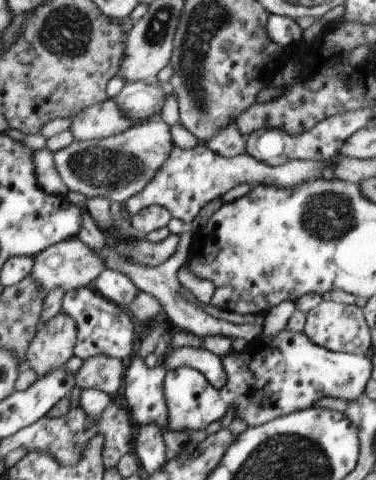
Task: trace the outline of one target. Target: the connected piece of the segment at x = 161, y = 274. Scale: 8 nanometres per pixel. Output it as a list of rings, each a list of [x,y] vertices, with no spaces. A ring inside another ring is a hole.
[[[65,190],[64,194],[65,197],[69,199],[69,202],[75,204],[75,206],[81,210],[81,214],[83,214],[81,230],[79,230],[79,234],[77,234],[77,237],[81,239],[81,242],[87,244],[97,256],[101,256],[101,260],[103,260],[103,264],[105,264],[106,268],[119,270],[119,272],[127,274],[127,276],[133,280],[133,284],[137,286],[139,291],[148,292],[151,296],[155,296],[155,298],[161,302],[161,306],[163,306],[163,317],[168,320],[169,325],[179,326],[181,330],[193,333],[199,338],[207,338],[207,336],[215,336],[215,334],[217,334],[217,336],[227,336],[227,338],[233,340],[243,338],[247,343],[259,336],[259,334],[262,334],[262,326],[254,323],[234,324],[222,319],[214,318],[207,314],[199,304],[195,304],[193,300],[183,298],[185,292],[181,290],[182,284],[179,282],[178,272],[181,266],[183,266],[183,263],[186,262],[187,255],[190,254],[191,242],[193,242],[194,239],[193,232],[189,230],[188,227],[185,226],[185,230],[181,233],[179,246],[177,247],[175,254],[173,254],[169,260],[165,260],[163,264],[159,264],[155,267],[133,264],[133,262],[129,262],[125,256],[117,254],[117,252],[111,248],[109,240],[103,236],[103,232],[99,230],[99,227],[95,224],[95,221],[88,212],[88,198],[82,194],[71,192],[71,190]]]

